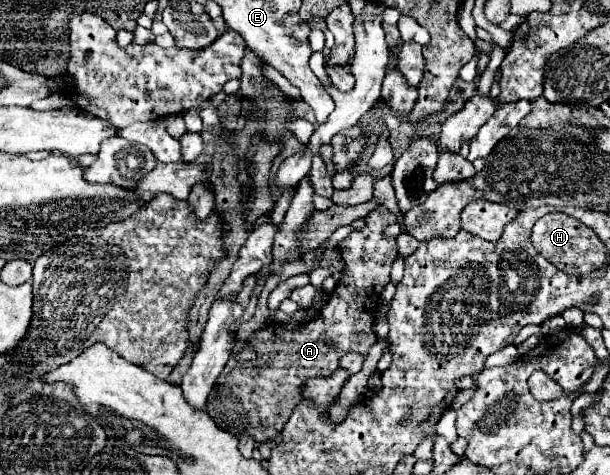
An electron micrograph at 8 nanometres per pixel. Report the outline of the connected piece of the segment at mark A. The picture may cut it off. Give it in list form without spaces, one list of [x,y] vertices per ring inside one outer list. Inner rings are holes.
[[[385,206],[369,212],[365,228],[353,230],[341,242],[341,258],[345,262],[343,282],[333,292],[329,304],[307,324],[299,324],[289,330],[283,324],[267,324],[253,332],[247,342],[235,342],[235,354],[231,354],[225,370],[219,374],[209,398],[207,414],[215,424],[235,436],[249,434],[257,442],[273,440],[275,434],[289,420],[293,408],[303,400],[303,386],[311,378],[325,378],[339,368],[339,358],[345,352],[369,354],[369,348],[377,342],[373,332],[373,304],[389,282],[391,264],[397,258],[397,238],[387,234],[389,224],[397,222]],[[243,346],[253,348],[257,358],[249,362],[237,360]]]

